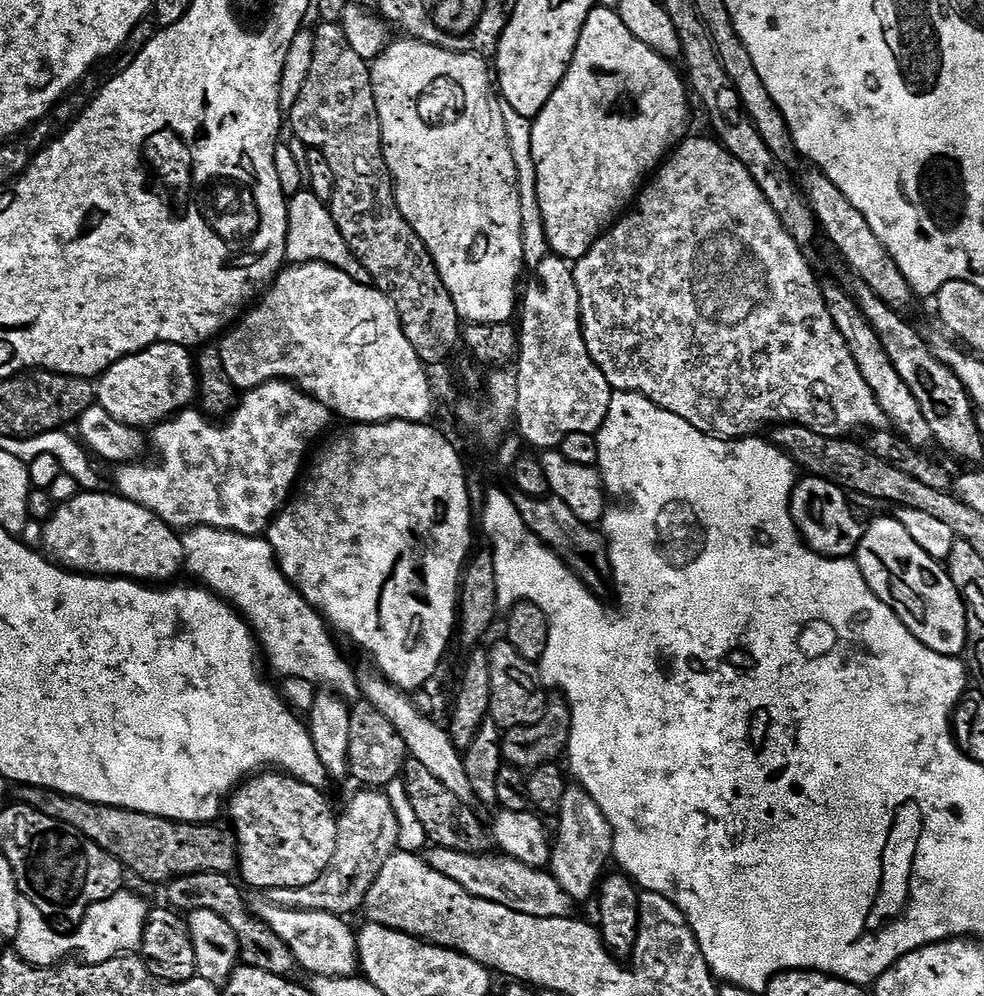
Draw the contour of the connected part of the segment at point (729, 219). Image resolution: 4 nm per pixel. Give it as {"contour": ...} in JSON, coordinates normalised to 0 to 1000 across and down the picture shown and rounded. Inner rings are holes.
{"contour":[[[700,136],[683,150],[662,180],[651,188],[641,208],[613,237],[603,243],[590,261],[584,262],[581,274],[587,287],[589,322],[591,335],[596,339],[596,351],[600,351],[600,359],[604,359],[608,371],[616,376],[616,384],[622,391],[627,394],[650,394],[673,412],[689,416],[689,420],[701,424],[701,428],[721,438],[747,442],[763,439],[771,435],[768,434],[771,430],[814,426],[827,432],[827,436],[862,440],[870,436],[873,430],[899,428],[896,408],[892,406],[892,400],[888,400],[888,392],[880,388],[880,380],[876,380],[868,363],[868,355],[864,355],[864,347],[860,347],[860,339],[852,335],[852,327],[848,327],[848,319],[843,319],[834,282],[829,282],[829,273],[817,257],[820,257],[818,250],[813,249],[796,226],[758,167],[744,158],[730,140],[718,141],[715,137]]]}

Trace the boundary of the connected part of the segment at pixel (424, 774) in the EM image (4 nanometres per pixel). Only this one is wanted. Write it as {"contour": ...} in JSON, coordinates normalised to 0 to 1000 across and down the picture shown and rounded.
{"contour":[[[414,762],[411,765],[411,773],[409,776],[409,784],[411,783],[411,795],[415,798],[415,807],[419,810],[419,819],[427,826],[427,831],[433,838],[439,842],[438,846],[444,851],[456,851],[457,853],[465,853],[466,855],[486,855],[495,856],[498,851],[498,835],[492,827],[483,819],[482,816],[474,814],[474,809],[465,801],[461,801],[461,797],[457,797],[453,793],[453,789],[449,789],[449,785],[445,785],[445,781],[441,781],[441,777],[437,777],[437,773],[433,773],[433,769],[429,769],[429,765],[421,762]]]}

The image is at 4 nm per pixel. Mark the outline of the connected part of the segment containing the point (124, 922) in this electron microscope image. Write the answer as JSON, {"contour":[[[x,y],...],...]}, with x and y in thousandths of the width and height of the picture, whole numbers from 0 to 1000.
{"contour":[[[131,894],[118,896],[99,908],[92,908],[84,917],[85,929],[74,938],[73,944],[69,940],[56,940],[55,937],[45,936],[37,932],[39,917],[32,910],[20,913],[20,933],[16,939],[15,947],[20,948],[18,959],[28,968],[36,968],[39,972],[52,972],[58,966],[64,965],[65,960],[72,954],[73,948],[81,955],[80,963],[87,968],[99,968],[115,964],[118,960],[134,958],[142,951],[144,934],[150,925],[151,909],[146,909],[136,897]]]}

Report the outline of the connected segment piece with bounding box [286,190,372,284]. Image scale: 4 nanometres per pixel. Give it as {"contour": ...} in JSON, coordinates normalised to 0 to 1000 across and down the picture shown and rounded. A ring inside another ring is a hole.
{"contour":[[[307,191],[302,197],[294,200],[291,255],[297,265],[327,263],[356,275],[356,279],[360,279],[360,283],[378,285],[372,267],[368,267],[368,263],[364,263],[364,259],[360,255],[360,251],[356,251],[352,239],[348,239],[348,231],[343,231],[343,227],[339,223],[336,208],[328,205],[315,191]]]}

